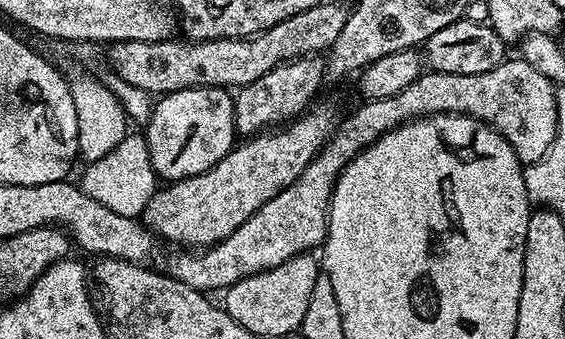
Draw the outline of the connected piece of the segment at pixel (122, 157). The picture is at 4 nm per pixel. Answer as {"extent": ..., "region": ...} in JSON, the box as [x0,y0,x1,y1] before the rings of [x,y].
{"extent":[78,131,158,218],"region":[[[136,131],[129,132],[110,155],[102,155],[102,159],[91,162],[85,169],[88,170],[84,178],[78,181],[80,188],[90,195],[90,199],[98,199],[102,207],[110,207],[110,211],[118,215],[139,218],[158,188],[158,178],[150,163],[147,136],[140,134],[139,137]]]}

